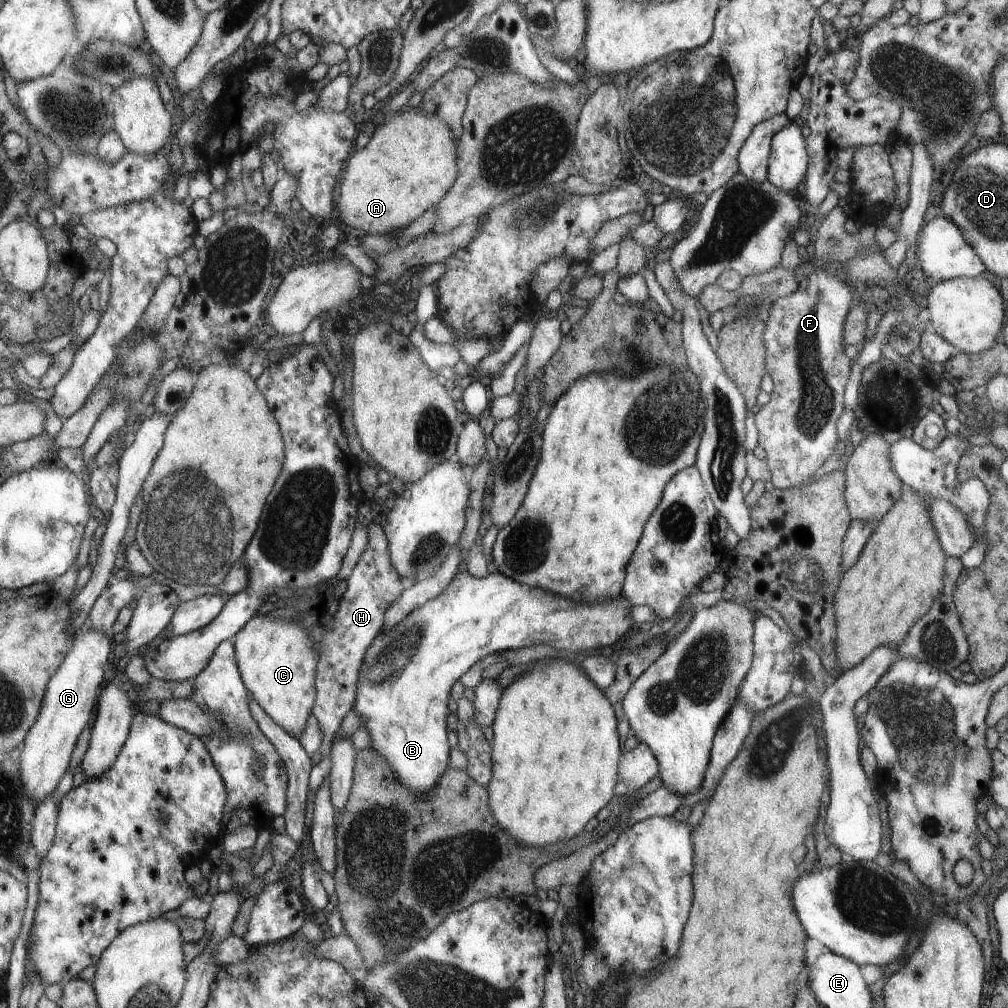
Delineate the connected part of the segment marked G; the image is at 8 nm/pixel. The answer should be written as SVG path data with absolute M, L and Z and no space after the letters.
M95 628L87 630L84 634L77 634L67 659L48 685L42 711L24 741L23 753L19 760L22 765L23 783L26 784L27 793L37 806L54 792L63 774L69 771L71 756L78 741L91 724L91 716L98 701L99 686L103 682L107 668L105 664L114 659L116 641L117 639L112 638L109 633Z

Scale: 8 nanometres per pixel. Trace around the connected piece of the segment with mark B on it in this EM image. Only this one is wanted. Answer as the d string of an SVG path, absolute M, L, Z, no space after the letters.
M465 568L457 569L439 596L427 600L399 620L393 628L380 630L375 636L357 672L352 711L357 714L360 725L366 731L369 747L389 766L396 782L413 795L427 795L445 774L447 766L449 746L445 714L448 714L449 688L475 660L485 657L485 654L534 645L550 645L573 652L581 648L581 642L583 650L612 645L625 634L625 630L631 630L629 626L633 628L633 622L624 610L626 604L621 596L603 603L574 603L543 590L518 584L499 572L474 578Z

